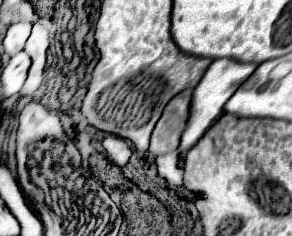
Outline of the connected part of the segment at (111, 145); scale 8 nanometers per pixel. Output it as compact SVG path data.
M109 134L103 139L103 147L105 147L105 153L107 153L109 161L121 168L125 167L125 163L129 162L133 153L125 139L113 134Z

